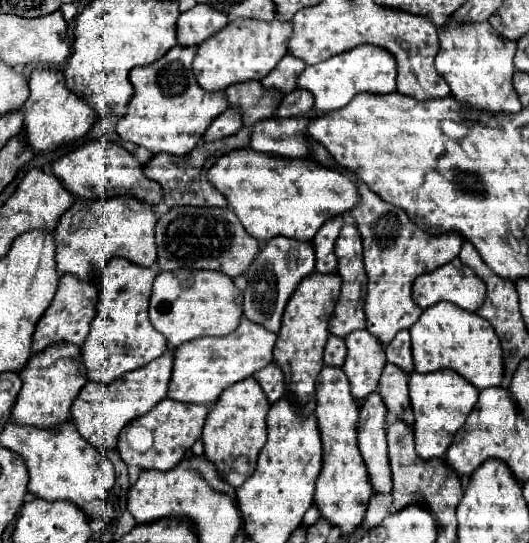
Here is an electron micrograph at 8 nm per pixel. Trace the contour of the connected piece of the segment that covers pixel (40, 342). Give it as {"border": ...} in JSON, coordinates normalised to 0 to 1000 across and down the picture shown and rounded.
{"border":[[[119,506],[112,514],[112,529],[108,529],[108,540],[104,540],[93,569],[81,576],[81,584],[70,595],[70,606],[62,617],[59,654],[78,650],[81,643],[89,643],[93,635],[104,635],[104,632],[138,632],[138,635],[153,639],[164,613],[168,613],[172,587],[180,584],[183,551],[187,551],[187,536],[176,521],[153,517],[138,506]]]}

